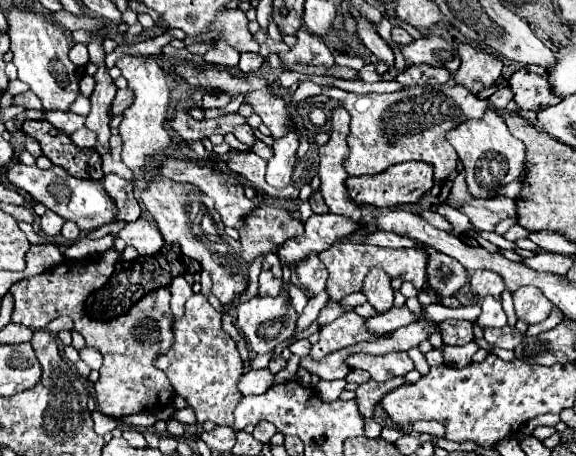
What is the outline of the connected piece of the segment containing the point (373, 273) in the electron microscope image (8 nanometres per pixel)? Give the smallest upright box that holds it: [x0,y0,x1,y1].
[362,269,394,313]

